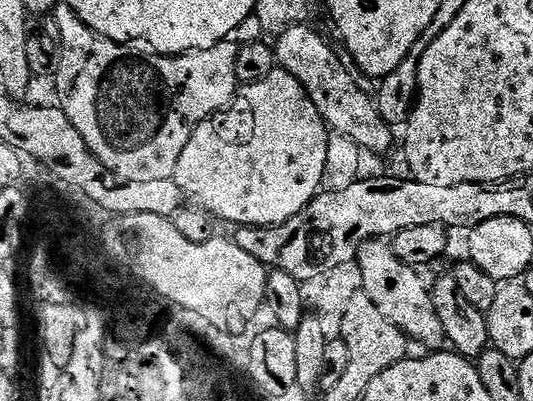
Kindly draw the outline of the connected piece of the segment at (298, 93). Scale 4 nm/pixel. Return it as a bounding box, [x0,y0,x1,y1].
[174,67,329,227]

